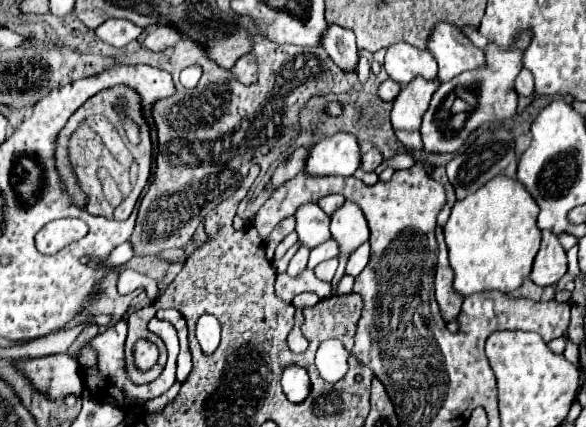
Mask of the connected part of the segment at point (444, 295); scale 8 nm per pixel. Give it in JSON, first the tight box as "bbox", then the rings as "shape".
{"bbox":[435,227,464,321],"shape":[[[436,227],[436,241],[438,241],[438,261],[435,267],[435,299],[440,305],[442,317],[446,321],[454,321],[460,313],[464,297],[452,289],[454,281],[454,271],[448,263],[448,249],[442,237],[442,227]]]}

